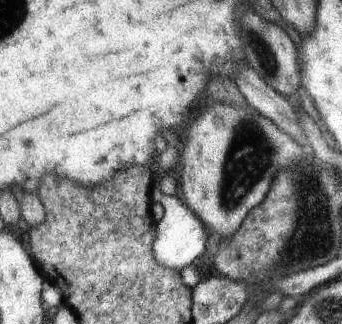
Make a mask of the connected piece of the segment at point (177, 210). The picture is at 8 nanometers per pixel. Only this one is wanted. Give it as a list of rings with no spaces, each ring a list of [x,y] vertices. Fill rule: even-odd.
[[[158,182],[153,186],[153,202],[160,203],[165,208],[164,216],[157,222],[157,236],[153,242],[155,259],[162,266],[173,271],[184,270],[186,266],[196,263],[196,260],[208,250],[209,230],[202,224],[201,218],[180,198],[167,195]]]

